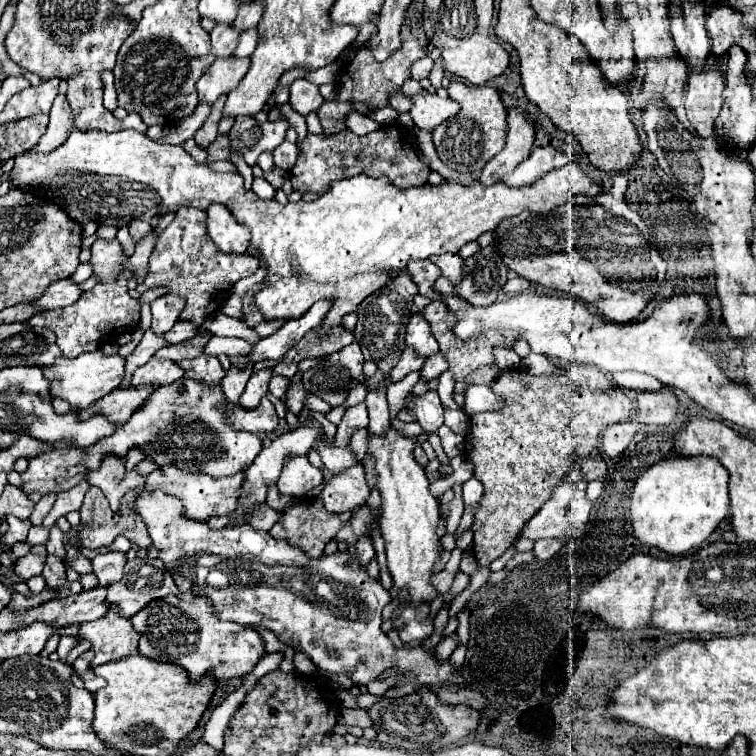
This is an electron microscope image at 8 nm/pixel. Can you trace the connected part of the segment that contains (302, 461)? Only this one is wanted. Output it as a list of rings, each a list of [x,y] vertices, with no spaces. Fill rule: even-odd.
[[[292,456],[284,462],[278,490],[290,496],[304,496],[322,482],[322,470],[312,466],[306,456]]]

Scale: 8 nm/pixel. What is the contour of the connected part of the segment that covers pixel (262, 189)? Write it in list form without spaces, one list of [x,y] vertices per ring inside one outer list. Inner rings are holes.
[[[254,178],[254,184],[252,184],[252,190],[260,196],[260,198],[266,198],[266,200],[270,200],[270,198],[274,198],[274,188],[272,188],[272,184],[268,184],[264,178]]]

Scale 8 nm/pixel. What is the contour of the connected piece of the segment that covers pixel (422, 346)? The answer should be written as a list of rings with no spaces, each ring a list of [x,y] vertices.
[[[420,312],[412,314],[408,326],[406,326],[406,344],[416,348],[416,354],[428,358],[438,352],[438,342],[430,332],[428,320],[420,318]]]

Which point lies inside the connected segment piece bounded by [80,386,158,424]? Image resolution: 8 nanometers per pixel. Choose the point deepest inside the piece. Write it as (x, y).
(123, 402)

